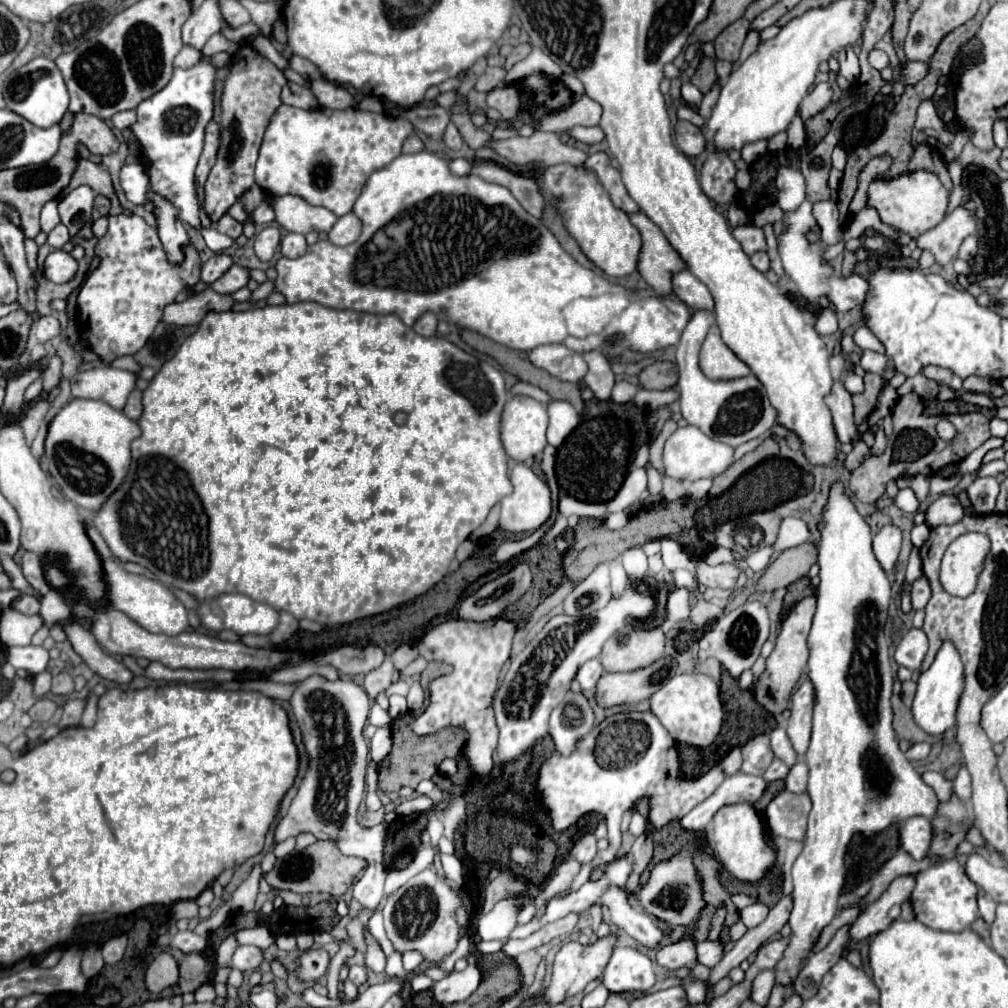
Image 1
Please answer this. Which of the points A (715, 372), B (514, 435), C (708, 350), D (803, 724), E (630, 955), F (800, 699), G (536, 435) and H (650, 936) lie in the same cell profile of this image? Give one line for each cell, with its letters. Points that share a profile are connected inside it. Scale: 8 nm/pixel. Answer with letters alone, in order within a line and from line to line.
A C
B G
D F
E
H

